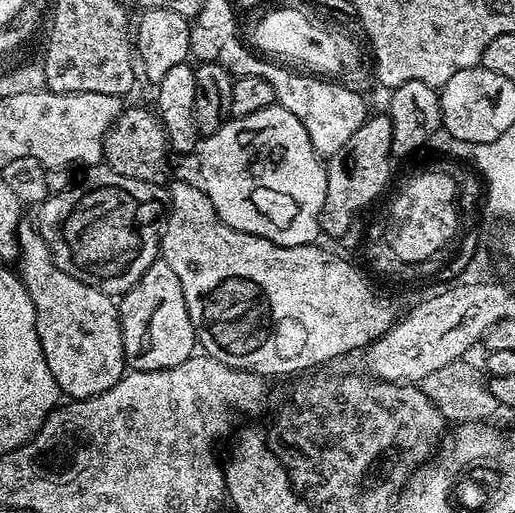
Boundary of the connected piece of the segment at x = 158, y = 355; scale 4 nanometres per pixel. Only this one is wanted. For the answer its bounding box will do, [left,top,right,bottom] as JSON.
[117,260,196,370]

